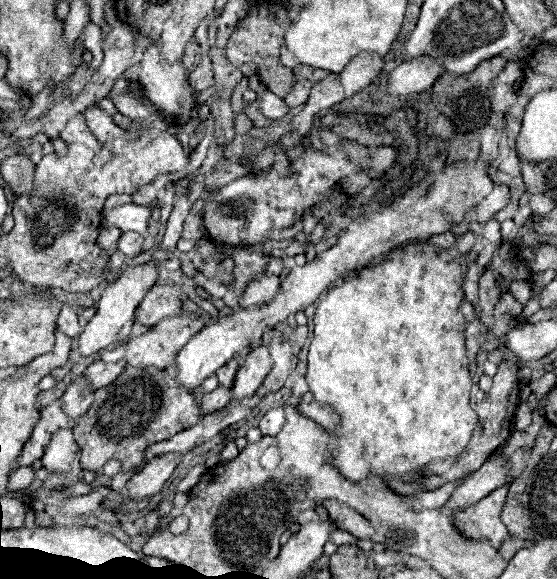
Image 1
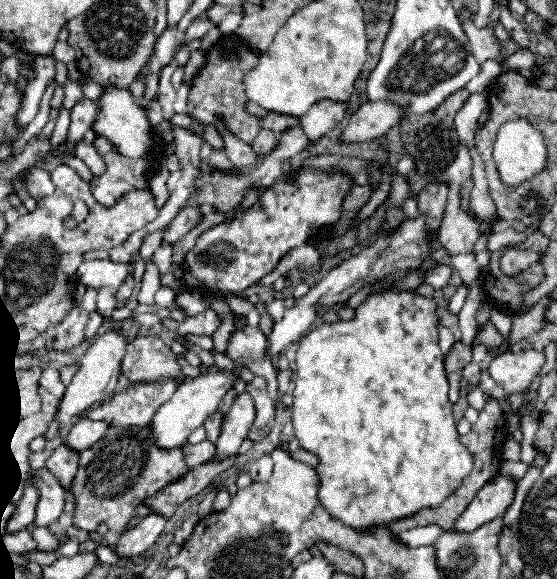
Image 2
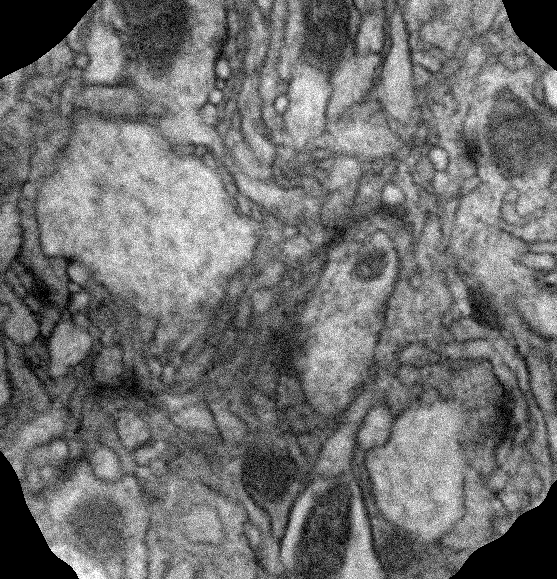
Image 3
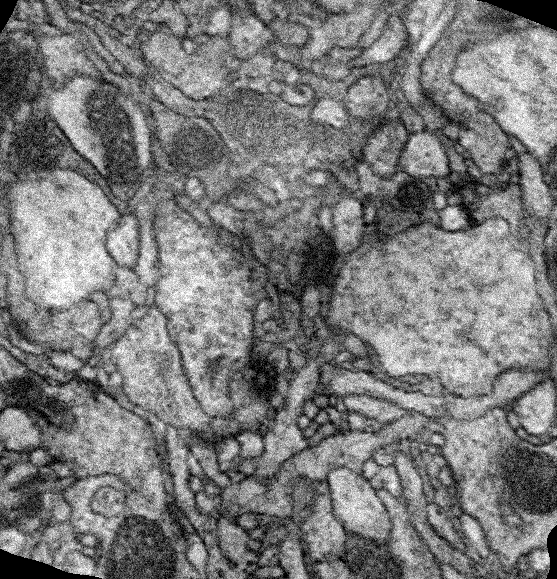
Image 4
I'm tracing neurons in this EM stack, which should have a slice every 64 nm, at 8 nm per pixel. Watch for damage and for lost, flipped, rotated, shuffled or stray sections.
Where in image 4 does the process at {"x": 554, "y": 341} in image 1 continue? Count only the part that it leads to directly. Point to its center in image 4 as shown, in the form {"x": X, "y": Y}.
{"x": 423, "y": 154}

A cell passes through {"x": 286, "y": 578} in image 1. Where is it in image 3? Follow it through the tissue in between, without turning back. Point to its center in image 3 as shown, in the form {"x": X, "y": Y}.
{"x": 104, "y": 50}

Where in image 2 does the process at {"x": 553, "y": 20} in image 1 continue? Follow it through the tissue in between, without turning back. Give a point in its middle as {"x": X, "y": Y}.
{"x": 487, "y": 46}

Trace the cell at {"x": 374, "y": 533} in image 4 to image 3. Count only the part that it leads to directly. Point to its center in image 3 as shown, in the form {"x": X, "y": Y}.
{"x": 307, "y": 92}

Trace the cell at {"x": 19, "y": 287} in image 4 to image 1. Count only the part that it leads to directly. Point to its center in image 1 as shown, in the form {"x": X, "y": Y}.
{"x": 260, "y": 39}

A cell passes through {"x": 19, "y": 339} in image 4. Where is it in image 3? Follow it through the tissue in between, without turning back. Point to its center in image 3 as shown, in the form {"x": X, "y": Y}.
{"x": 506, "y": 379}

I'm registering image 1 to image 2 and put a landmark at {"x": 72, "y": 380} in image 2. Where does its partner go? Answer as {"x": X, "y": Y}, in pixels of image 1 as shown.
{"x": 88, "y": 322}

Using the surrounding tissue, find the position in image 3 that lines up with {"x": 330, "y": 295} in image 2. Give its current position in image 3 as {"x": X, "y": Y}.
{"x": 260, "y": 297}

